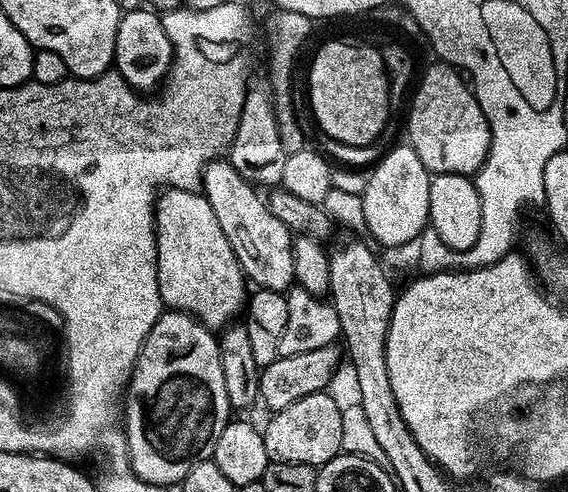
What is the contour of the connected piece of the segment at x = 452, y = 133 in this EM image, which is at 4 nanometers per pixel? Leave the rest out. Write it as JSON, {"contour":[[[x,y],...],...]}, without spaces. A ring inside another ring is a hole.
{"contour":[[[446,63],[435,64],[439,65],[433,66],[423,78],[418,78],[415,98],[414,93],[410,98],[412,101],[411,110],[407,113],[406,140],[411,149],[417,151],[417,159],[425,163],[428,173],[474,175],[485,163],[491,146],[489,123],[471,86],[458,78],[457,68]]]}

